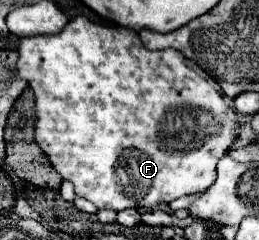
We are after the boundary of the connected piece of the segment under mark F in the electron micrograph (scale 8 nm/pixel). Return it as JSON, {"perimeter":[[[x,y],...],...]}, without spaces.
{"perimeter":[[[76,17],[56,35],[22,37],[18,55],[20,55],[18,57],[18,73],[22,79],[28,81],[28,85],[34,91],[34,97],[36,97],[36,143],[48,155],[54,169],[66,181],[70,181],[74,185],[78,197],[92,201],[98,209],[112,209],[112,211],[122,211],[128,207],[152,209],[152,207],[170,203],[182,195],[190,195],[190,193],[208,189],[216,181],[216,163],[228,151],[230,143],[238,137],[238,121],[236,121],[236,113],[232,111],[232,107],[226,105],[226,101],[218,89],[214,89],[206,79],[202,79],[196,71],[192,71],[184,63],[184,55],[180,51],[176,51],[176,49],[164,49],[164,51],[144,49],[138,33],[130,31],[126,27],[106,29],[106,25],[98,25],[98,23],[92,23],[90,19]]]}

